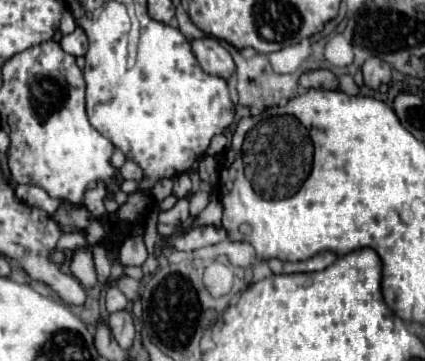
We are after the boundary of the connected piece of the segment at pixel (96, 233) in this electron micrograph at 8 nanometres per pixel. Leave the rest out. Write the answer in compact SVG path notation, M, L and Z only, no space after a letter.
M93 219L93 221L91 221L89 229L85 231L85 237L87 237L87 241L89 241L91 245L95 245L95 243L101 243L101 241L103 241L105 233L103 233L103 229L101 229L99 219Z

